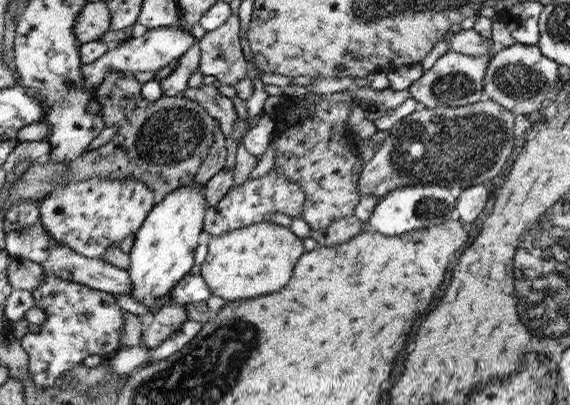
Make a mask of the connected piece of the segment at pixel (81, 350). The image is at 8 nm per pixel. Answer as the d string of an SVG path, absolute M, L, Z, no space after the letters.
M43 269L43 274L45 274L45 283L35 287L31 292L35 306L41 306L45 310L47 319L41 323L39 332L25 334L20 339L20 344L29 356L29 374L33 376L33 382L37 386L53 388L59 383L61 376L83 363L89 355L97 354L105 358L105 353L111 353L119 345L119 332L123 328L123 309L119 307L114 294L57 277L47 269Z

